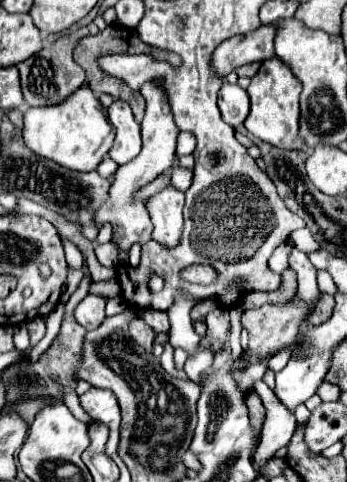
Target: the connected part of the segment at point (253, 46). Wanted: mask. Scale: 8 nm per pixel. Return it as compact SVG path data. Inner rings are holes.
M260 26L258 30L246 36L233 36L224 40L212 56L214 70L220 76L228 76L238 66L264 62L272 58L276 32L278 32L276 26Z

